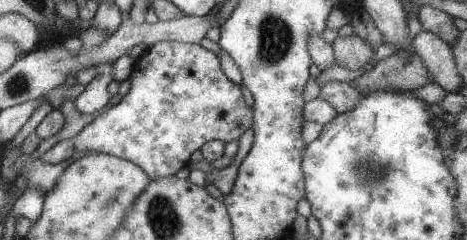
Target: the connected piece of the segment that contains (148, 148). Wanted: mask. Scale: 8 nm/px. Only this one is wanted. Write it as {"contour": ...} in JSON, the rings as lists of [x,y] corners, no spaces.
{"contour":[[[159,41],[154,43],[150,48],[147,48],[134,62],[134,70],[130,77],[131,88],[128,93],[123,96],[120,103],[107,109],[105,113],[101,113],[98,117],[95,117],[91,123],[89,123],[78,135],[71,137],[71,139],[64,139],[51,147],[46,151],[39,159],[43,163],[59,164],[65,160],[71,159],[75,153],[107,153],[115,155],[117,157],[131,160],[135,165],[139,165],[141,169],[147,175],[153,179],[158,177],[175,176],[175,173],[182,167],[187,166],[192,160],[194,160],[194,152],[200,150],[203,145],[211,140],[221,140],[223,143],[229,143],[230,141],[237,141],[247,129],[249,129],[254,122],[254,111],[247,105],[243,98],[242,89],[239,85],[233,83],[225,76],[221,65],[219,64],[219,57],[213,51],[209,51],[203,48],[200,44],[193,43],[181,43],[179,41]]]}

